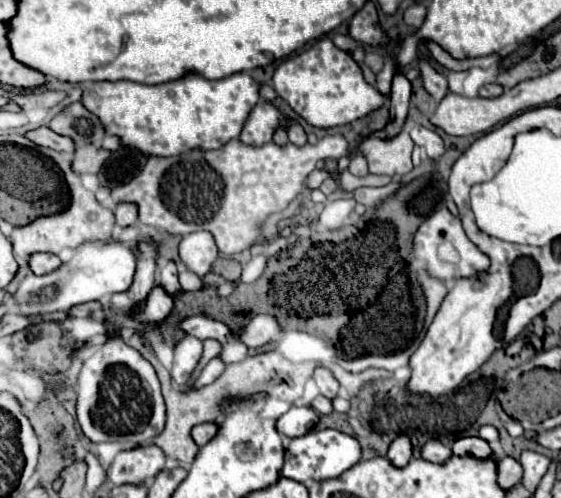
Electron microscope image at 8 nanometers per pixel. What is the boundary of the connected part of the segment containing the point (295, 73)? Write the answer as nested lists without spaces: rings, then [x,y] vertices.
[[[321,39],[307,51],[293,55],[281,63],[273,75],[273,89],[281,95],[289,107],[313,127],[337,127],[369,115],[383,107],[389,97],[379,93],[363,79],[359,65],[349,53],[337,49],[331,39]]]

